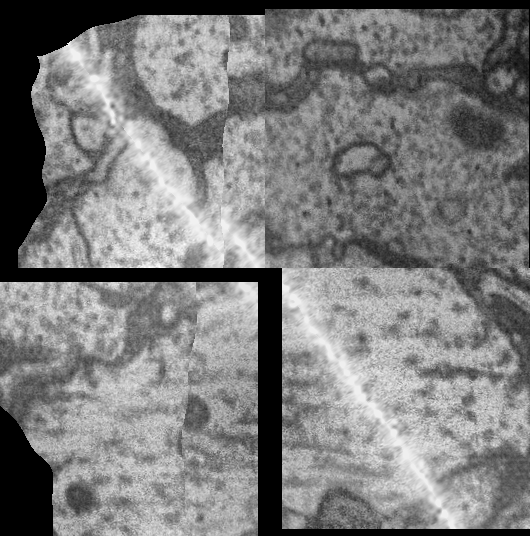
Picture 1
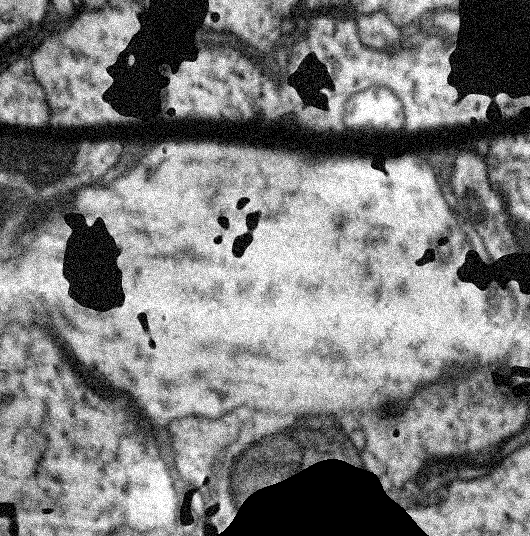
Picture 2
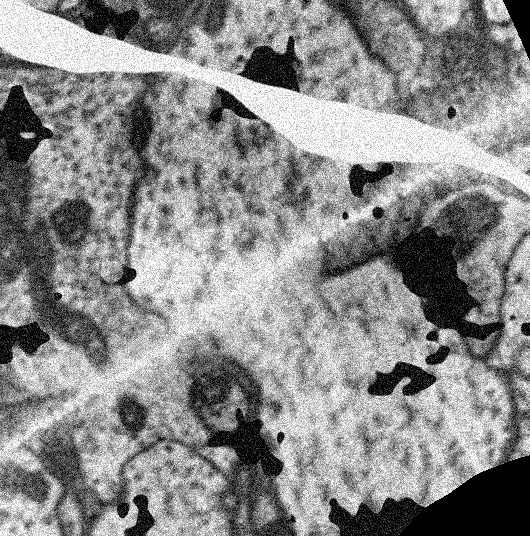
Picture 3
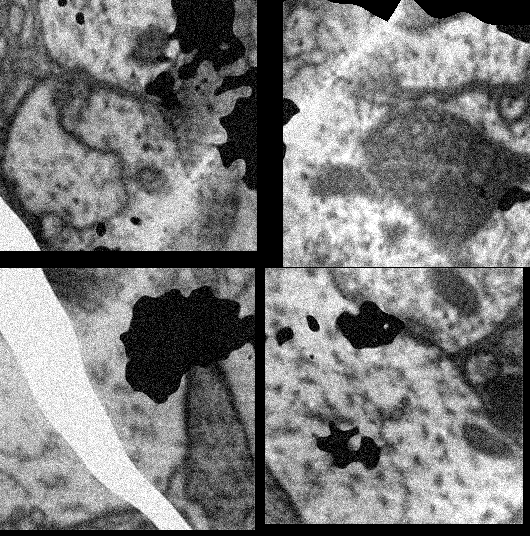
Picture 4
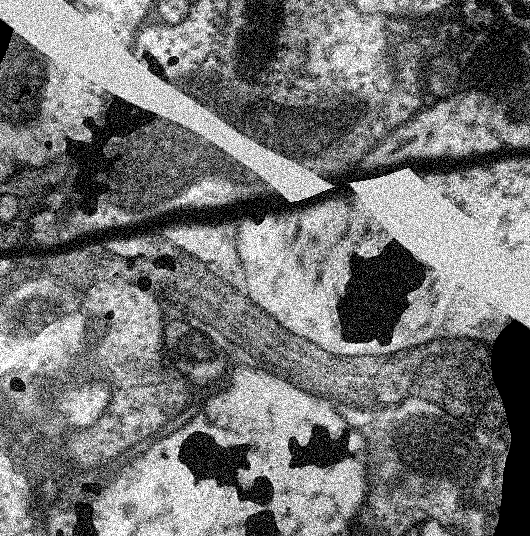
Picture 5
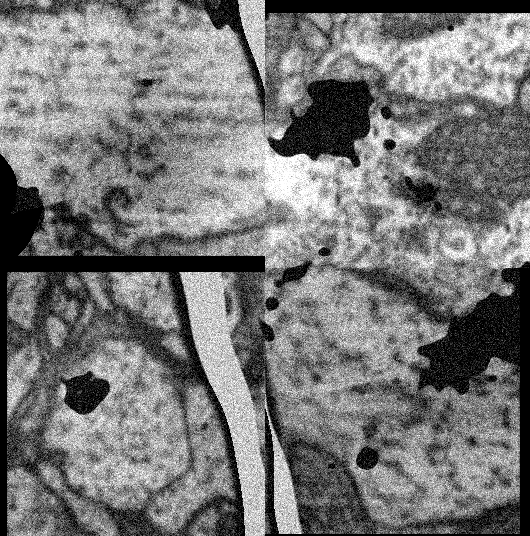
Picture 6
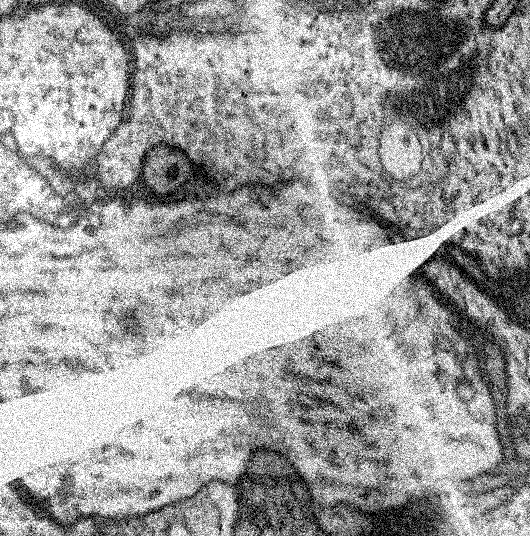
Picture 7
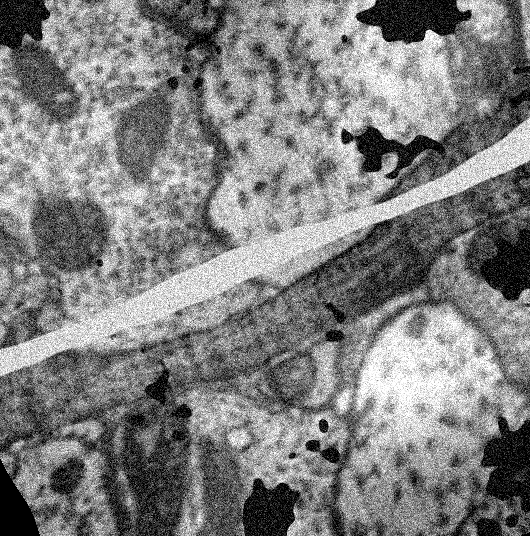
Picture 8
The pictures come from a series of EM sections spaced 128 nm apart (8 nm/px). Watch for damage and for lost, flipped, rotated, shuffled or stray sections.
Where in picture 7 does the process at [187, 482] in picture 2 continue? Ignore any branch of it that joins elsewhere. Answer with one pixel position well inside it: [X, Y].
[185, 535]

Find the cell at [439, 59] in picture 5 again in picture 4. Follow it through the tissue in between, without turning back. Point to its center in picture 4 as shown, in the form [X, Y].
[481, 368]

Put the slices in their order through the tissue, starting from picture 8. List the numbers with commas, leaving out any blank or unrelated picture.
8, 5, 4, 3, 6, 7, 1, 2

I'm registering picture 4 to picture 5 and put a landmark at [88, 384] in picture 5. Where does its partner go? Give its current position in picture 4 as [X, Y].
[74, 196]

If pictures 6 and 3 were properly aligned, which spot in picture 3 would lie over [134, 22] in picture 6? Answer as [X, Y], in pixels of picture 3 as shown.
[286, 447]

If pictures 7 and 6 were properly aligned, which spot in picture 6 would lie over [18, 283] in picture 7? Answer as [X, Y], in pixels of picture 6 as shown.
[74, 72]

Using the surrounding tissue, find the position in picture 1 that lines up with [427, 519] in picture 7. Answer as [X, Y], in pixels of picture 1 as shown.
[472, 502]

